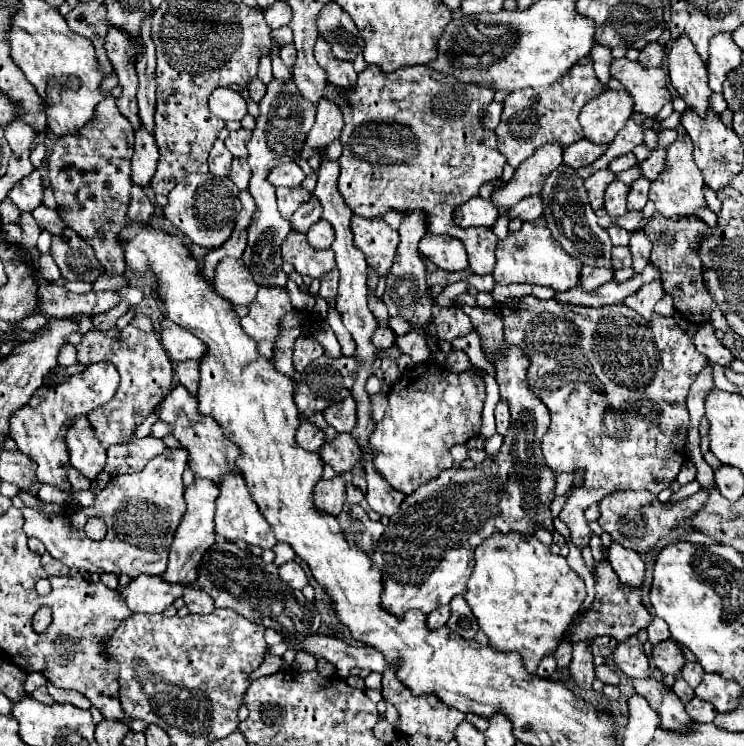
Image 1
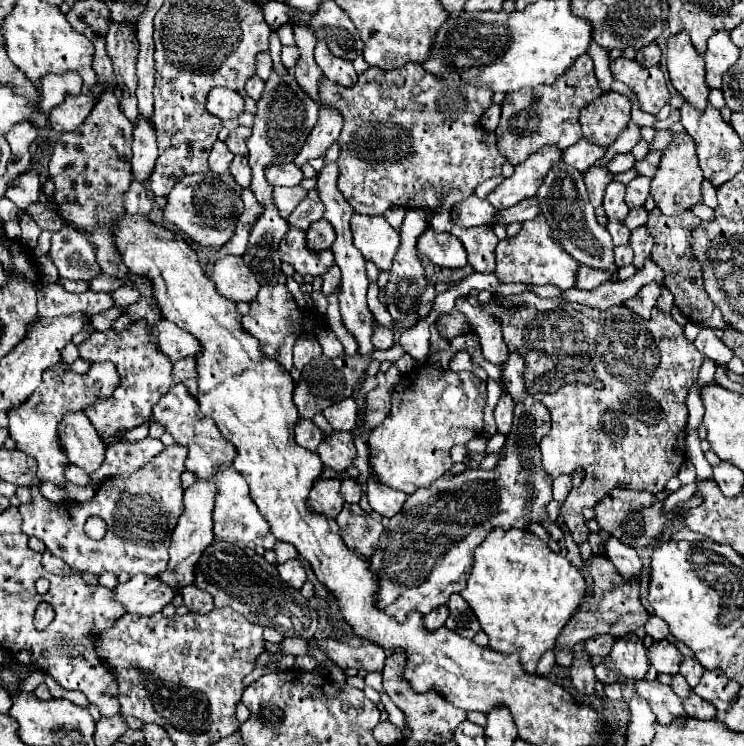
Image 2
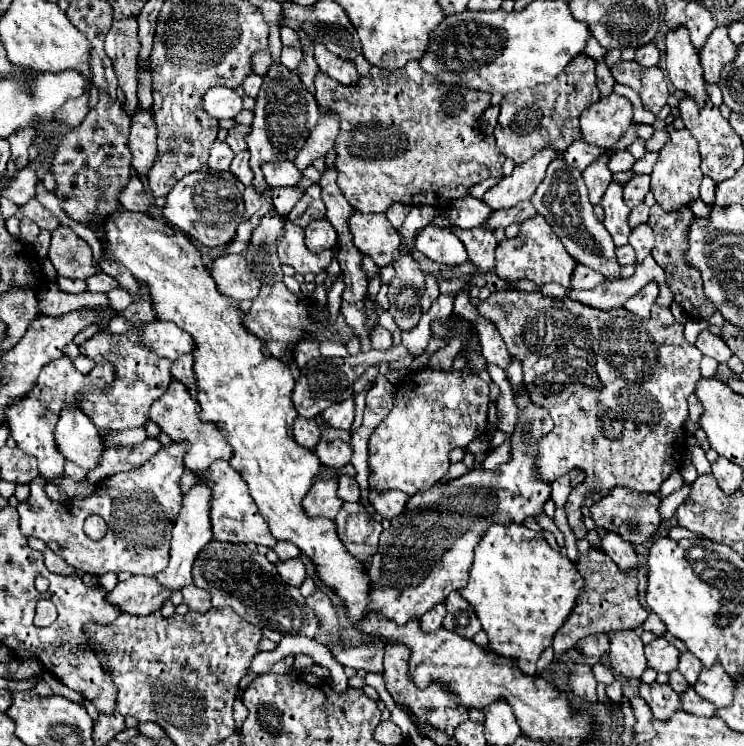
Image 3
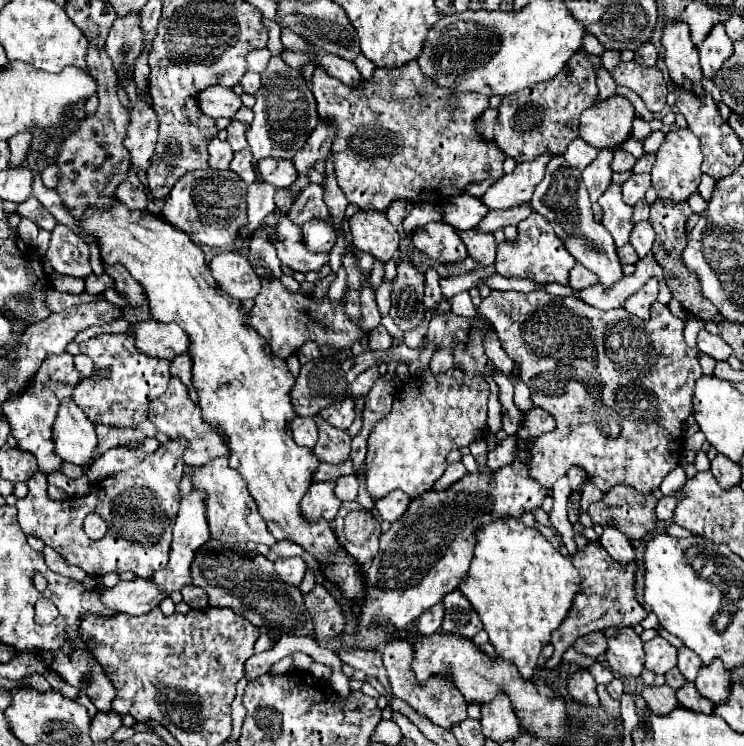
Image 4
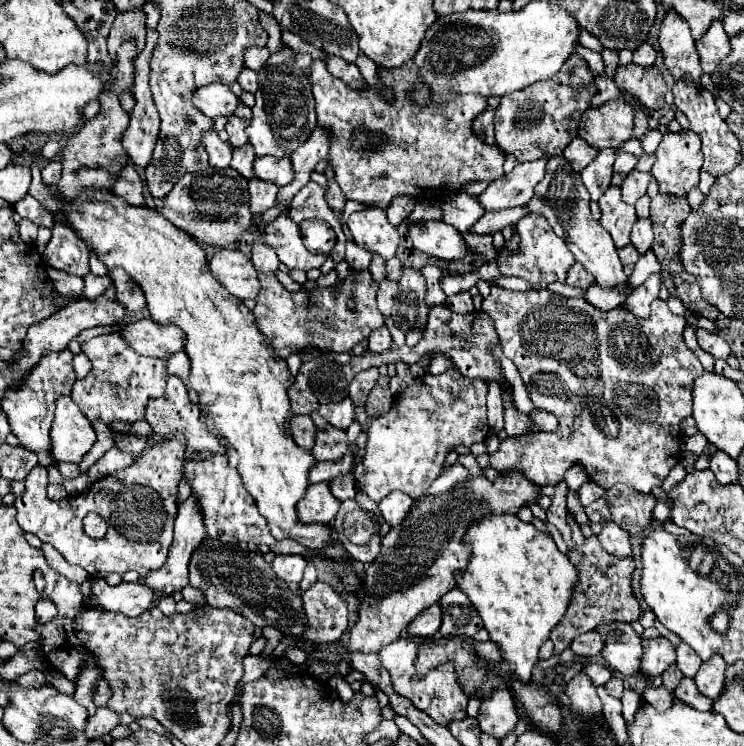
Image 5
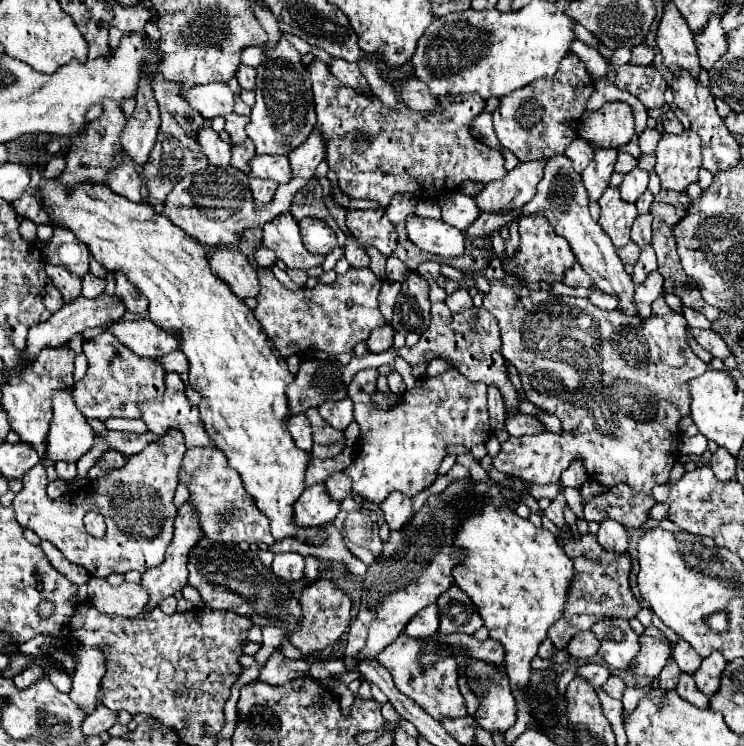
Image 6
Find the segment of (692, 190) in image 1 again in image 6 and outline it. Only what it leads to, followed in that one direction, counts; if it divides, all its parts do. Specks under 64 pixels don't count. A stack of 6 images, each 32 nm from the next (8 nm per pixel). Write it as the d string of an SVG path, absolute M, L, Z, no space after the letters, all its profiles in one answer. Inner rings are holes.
M692 130L682 134L662 134L656 148L654 172L660 176L662 188L686 190L686 186L698 180L698 170L702 166L700 136Z

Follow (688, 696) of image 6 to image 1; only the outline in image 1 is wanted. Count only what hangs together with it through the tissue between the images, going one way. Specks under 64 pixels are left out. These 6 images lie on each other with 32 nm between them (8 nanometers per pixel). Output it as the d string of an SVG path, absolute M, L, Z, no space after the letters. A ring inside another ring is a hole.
M694 696L692 700L686 702L686 712L696 722L712 722L716 716L716 708L712 708L712 704L700 700L698 696Z

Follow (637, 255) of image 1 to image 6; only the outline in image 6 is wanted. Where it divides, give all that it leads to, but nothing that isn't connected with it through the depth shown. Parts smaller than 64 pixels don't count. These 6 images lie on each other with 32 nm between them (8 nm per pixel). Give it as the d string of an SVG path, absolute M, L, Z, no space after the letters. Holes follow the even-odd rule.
M640 214L632 224L632 242L636 242L640 248L650 244L652 240L652 214Z

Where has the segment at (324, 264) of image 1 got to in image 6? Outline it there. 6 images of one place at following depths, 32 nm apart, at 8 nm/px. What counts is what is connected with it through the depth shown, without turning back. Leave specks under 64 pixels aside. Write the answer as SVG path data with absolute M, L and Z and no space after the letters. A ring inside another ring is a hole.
M290 212L278 214L272 222L268 222L262 228L262 244L276 252L276 256L288 266L288 268L300 268L308 270L312 266L320 266L324 262L324 256L310 254L300 238L300 228L296 218Z

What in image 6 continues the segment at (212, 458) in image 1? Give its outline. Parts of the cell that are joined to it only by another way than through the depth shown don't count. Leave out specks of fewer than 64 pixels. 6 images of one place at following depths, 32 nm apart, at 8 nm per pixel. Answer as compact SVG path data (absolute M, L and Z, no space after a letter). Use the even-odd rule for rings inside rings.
M168 372L168 374L164 374L164 384L166 384L166 390L164 390L162 396L140 404L142 420L144 420L144 424L148 426L148 430L150 430L152 434L158 434L158 436L160 436L160 434L164 434L168 428L178 428L178 430L184 434L184 440L186 440L186 446L188 446L188 448L194 448L194 446L214 446L214 442L210 440L210 436L206 434L206 430L204 430L204 426L202 426L198 408L196 408L196 406L190 406L190 404L186 402L182 378L180 378L176 372Z

